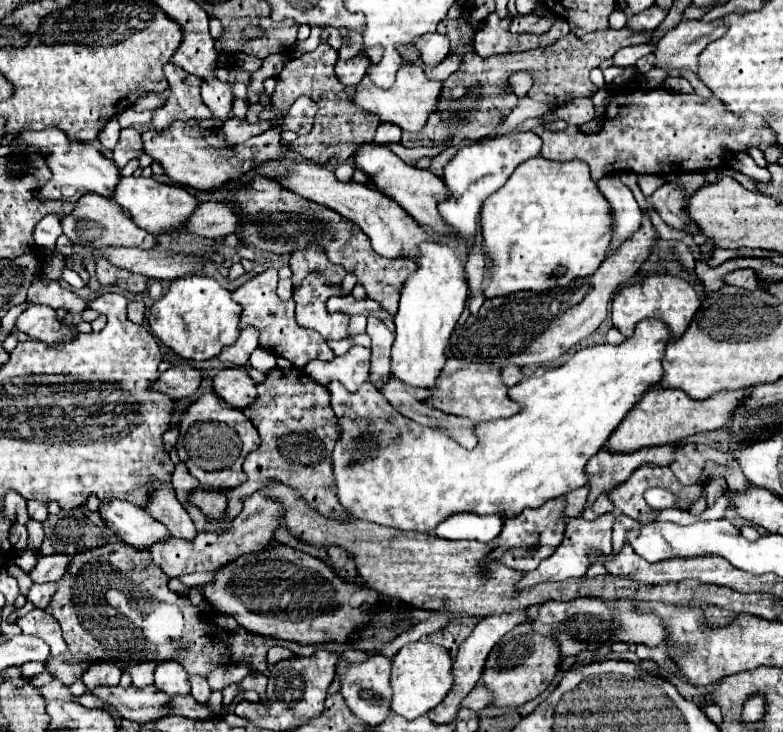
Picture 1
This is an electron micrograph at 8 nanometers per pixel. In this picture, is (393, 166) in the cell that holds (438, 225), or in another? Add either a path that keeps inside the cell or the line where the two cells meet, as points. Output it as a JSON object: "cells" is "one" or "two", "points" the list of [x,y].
{"cells":"one","points":[[426,217]]}

